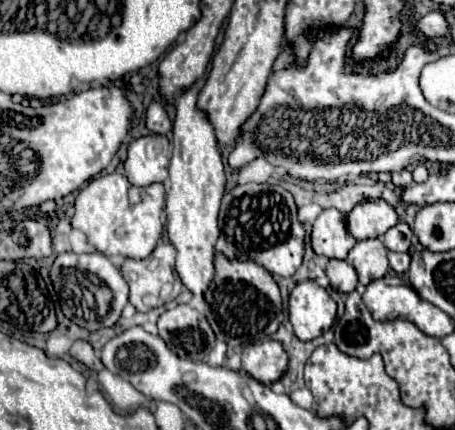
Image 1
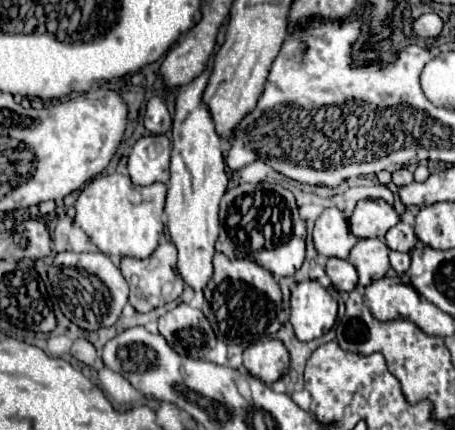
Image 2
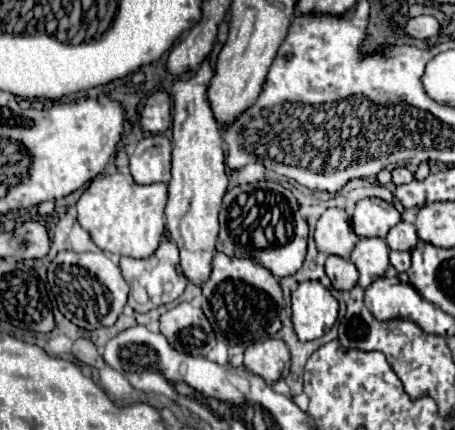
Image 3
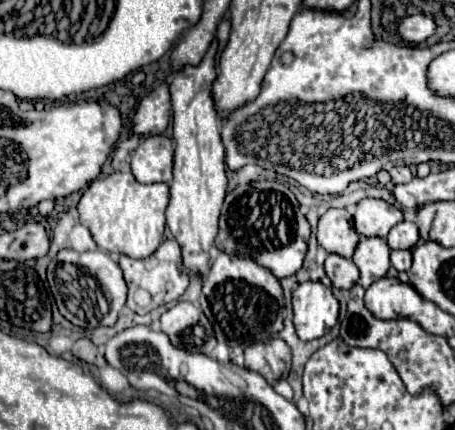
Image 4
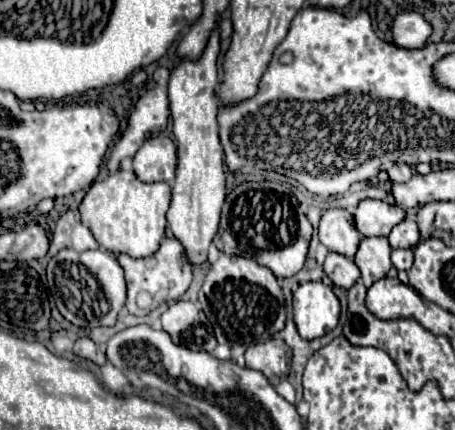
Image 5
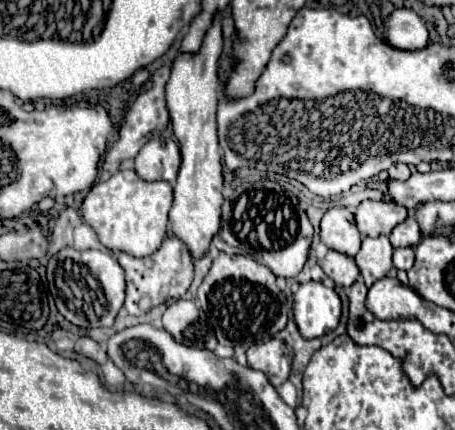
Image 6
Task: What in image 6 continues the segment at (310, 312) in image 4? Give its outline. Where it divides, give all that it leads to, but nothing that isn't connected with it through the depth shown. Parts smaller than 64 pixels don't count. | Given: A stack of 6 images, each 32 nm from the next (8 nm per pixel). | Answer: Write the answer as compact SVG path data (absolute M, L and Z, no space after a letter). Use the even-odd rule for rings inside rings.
M322 282L302 284L294 294L294 320L298 324L300 334L308 340L332 332L340 322L340 314L342 314L342 304L338 294L334 292L334 288L326 288Z

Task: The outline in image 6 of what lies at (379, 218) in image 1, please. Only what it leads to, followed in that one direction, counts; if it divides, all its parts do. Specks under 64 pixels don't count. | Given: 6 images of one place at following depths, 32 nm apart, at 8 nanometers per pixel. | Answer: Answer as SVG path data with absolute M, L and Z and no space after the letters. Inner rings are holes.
M364 200L354 212L356 226L364 236L388 236L392 228L406 220L408 212L396 202Z

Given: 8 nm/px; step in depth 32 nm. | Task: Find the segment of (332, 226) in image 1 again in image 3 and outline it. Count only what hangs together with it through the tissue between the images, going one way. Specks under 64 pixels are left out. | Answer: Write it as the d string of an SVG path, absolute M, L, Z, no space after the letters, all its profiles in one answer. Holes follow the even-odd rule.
M328 208L316 222L314 242L320 252L326 256L350 258L352 248L358 242L358 236L352 232L350 216L340 208Z

